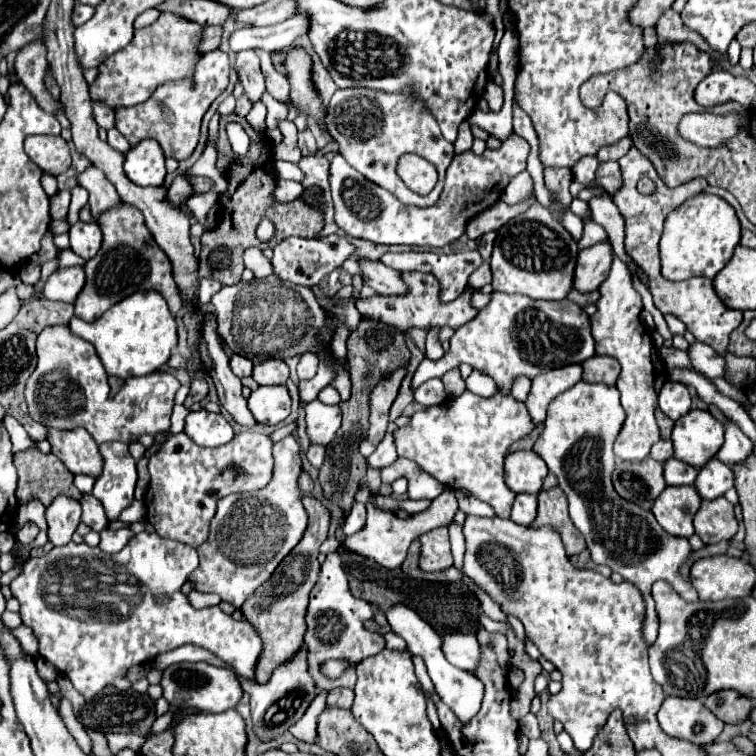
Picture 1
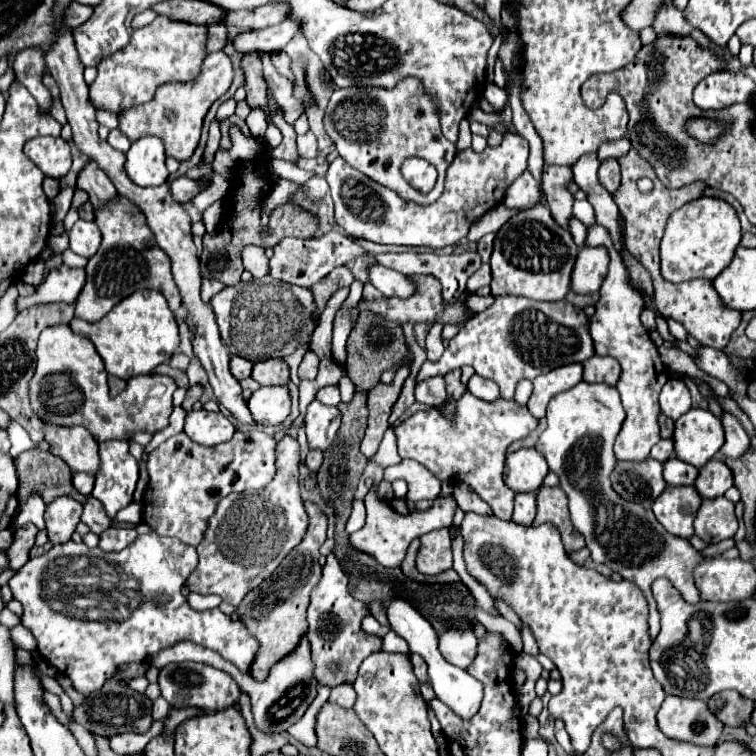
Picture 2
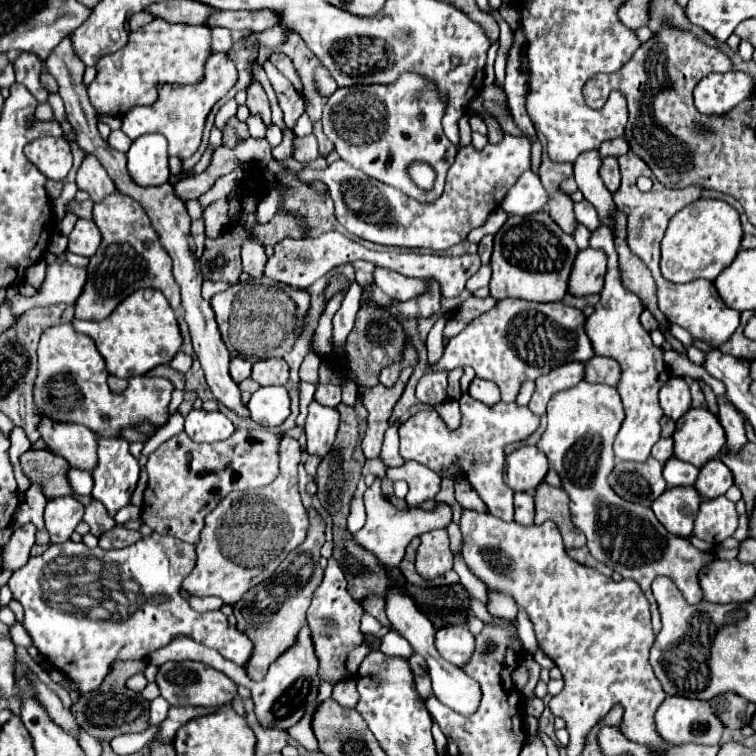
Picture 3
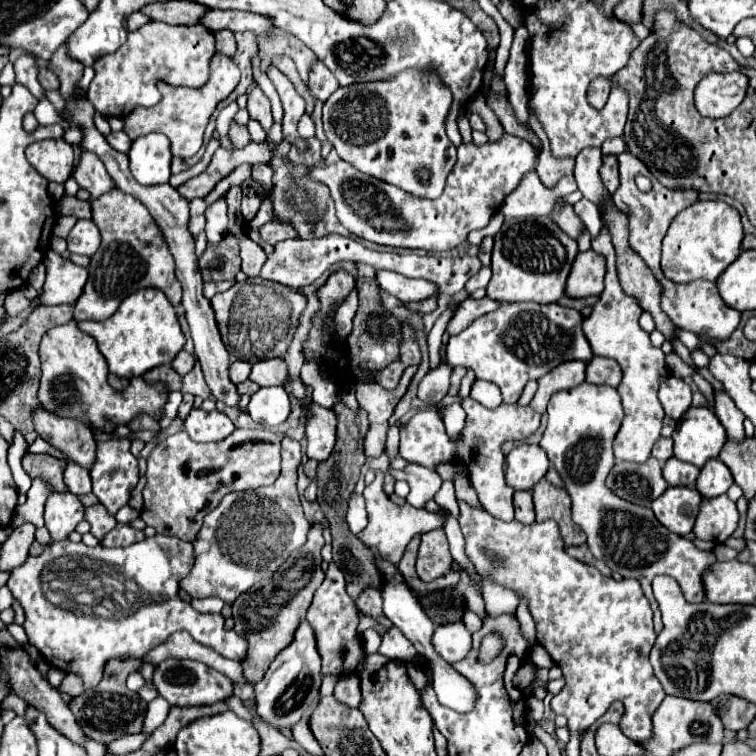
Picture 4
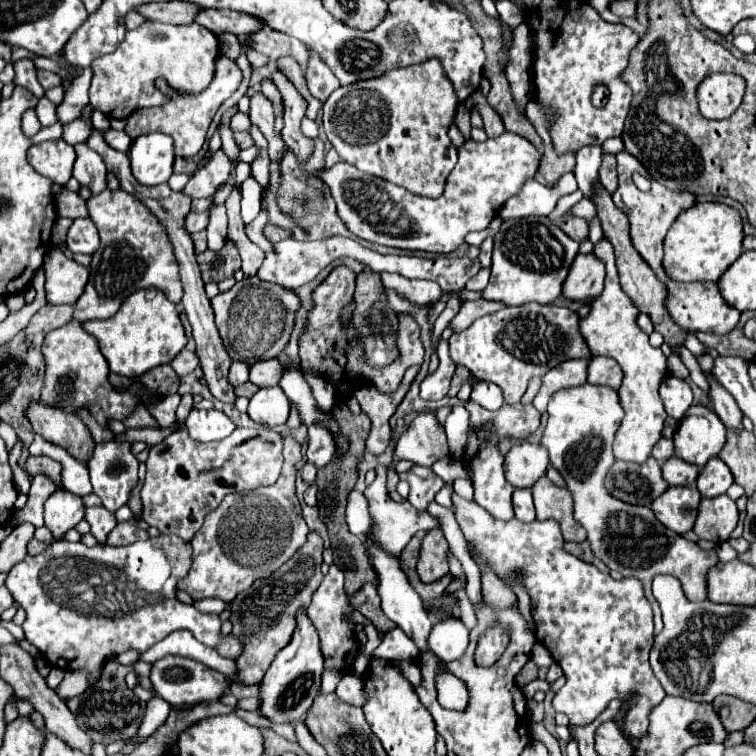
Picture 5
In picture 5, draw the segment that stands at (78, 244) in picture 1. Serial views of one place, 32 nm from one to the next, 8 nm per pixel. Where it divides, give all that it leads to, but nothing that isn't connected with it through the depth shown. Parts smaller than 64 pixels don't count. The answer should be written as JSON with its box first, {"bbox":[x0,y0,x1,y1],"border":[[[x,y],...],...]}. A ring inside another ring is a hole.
{"bbox":[66,218,100,254],"border":[[[76,218],[70,232],[66,246],[70,252],[80,252],[80,254],[94,254],[100,246],[100,236],[98,228],[90,218]]]}

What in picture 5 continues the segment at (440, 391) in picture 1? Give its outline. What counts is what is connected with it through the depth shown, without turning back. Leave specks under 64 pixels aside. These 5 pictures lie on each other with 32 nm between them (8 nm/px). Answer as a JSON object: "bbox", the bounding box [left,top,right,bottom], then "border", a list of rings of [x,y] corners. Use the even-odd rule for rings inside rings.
{"bbox":[420,338,454,401],"border":[[[442,338],[438,344],[438,358],[440,358],[438,370],[428,374],[420,384],[420,398],[424,400],[437,401],[448,394],[450,378],[454,374],[454,364],[448,356],[448,342]]]}

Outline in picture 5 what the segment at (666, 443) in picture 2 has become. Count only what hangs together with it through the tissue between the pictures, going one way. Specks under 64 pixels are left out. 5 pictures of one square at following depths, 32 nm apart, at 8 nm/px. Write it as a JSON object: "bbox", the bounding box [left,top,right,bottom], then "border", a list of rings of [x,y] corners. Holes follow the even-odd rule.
{"bbox":[652,438,674,462],"border":[[[660,438],[660,440],[656,442],[654,450],[652,450],[652,456],[654,456],[656,460],[660,460],[660,462],[668,460],[672,454],[674,454],[674,444],[672,444],[670,438]]]}

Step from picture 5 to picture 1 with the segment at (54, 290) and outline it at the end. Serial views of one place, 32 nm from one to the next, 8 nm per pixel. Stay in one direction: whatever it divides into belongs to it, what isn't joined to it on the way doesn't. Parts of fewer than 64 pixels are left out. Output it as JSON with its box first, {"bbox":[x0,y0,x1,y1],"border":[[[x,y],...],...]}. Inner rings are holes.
{"bbox":[44,266,84,302],"border":[[[70,266],[70,268],[58,268],[54,274],[50,274],[46,286],[44,286],[44,298],[48,300],[60,300],[60,302],[74,302],[84,286],[84,268],[82,266]]]}

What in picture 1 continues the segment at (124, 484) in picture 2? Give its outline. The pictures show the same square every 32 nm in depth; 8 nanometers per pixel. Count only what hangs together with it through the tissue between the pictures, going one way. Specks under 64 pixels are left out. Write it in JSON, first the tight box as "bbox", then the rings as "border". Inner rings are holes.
{"bbox":[92,444,136,520],"border":[[[100,444],[104,470],[94,484],[92,494],[102,502],[108,520],[118,520],[120,512],[134,500],[136,460],[128,452],[128,444]]]}

